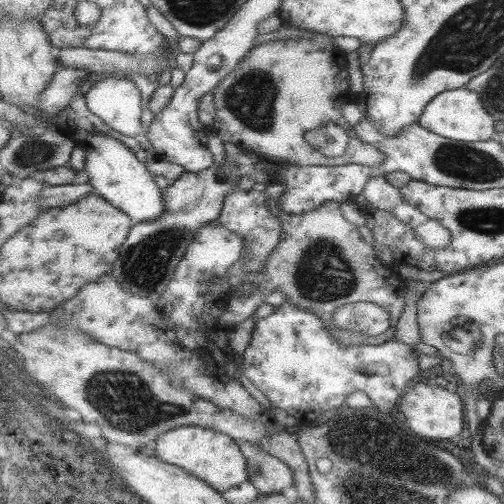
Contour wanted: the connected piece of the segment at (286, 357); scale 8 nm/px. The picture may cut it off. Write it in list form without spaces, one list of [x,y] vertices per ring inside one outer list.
[[[286,300],[272,314],[256,320],[247,348],[241,353],[243,376],[265,395],[284,420],[300,420],[305,414],[323,414],[344,405],[343,401],[353,392],[363,392],[373,403],[371,411],[395,410],[400,396],[416,381],[420,372],[417,353],[413,347],[395,338],[371,346],[360,340],[355,345],[341,345],[335,341],[324,322],[314,314],[296,308]]]

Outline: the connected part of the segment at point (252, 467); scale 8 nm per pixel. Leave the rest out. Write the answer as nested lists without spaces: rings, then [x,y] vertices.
[[[245,441],[238,448],[246,462],[247,481],[253,484],[258,494],[263,494],[263,496],[282,494],[285,488],[293,486],[293,473],[291,473],[291,469],[283,461],[265,453],[259,446]]]

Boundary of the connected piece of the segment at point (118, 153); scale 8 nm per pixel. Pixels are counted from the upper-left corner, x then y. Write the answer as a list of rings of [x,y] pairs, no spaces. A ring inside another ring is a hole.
[[[99,132],[87,134],[86,140],[79,145],[85,149],[85,164],[83,172],[87,175],[91,192],[105,199],[111,206],[127,214],[132,224],[141,224],[157,218],[163,212],[161,191],[153,180],[153,175],[146,169],[144,163],[137,160],[135,154],[117,142]]]

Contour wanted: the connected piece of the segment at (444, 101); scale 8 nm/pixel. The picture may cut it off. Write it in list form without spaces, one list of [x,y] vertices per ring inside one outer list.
[[[459,87],[440,92],[437,97],[429,100],[429,103],[423,107],[416,123],[421,128],[449,140],[477,143],[495,137],[494,122],[493,117],[483,108],[483,104],[481,104],[476,93]]]

